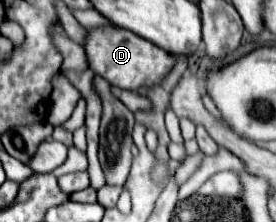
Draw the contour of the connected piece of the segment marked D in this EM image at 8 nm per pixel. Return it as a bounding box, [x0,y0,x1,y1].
[85,27,177,91]

